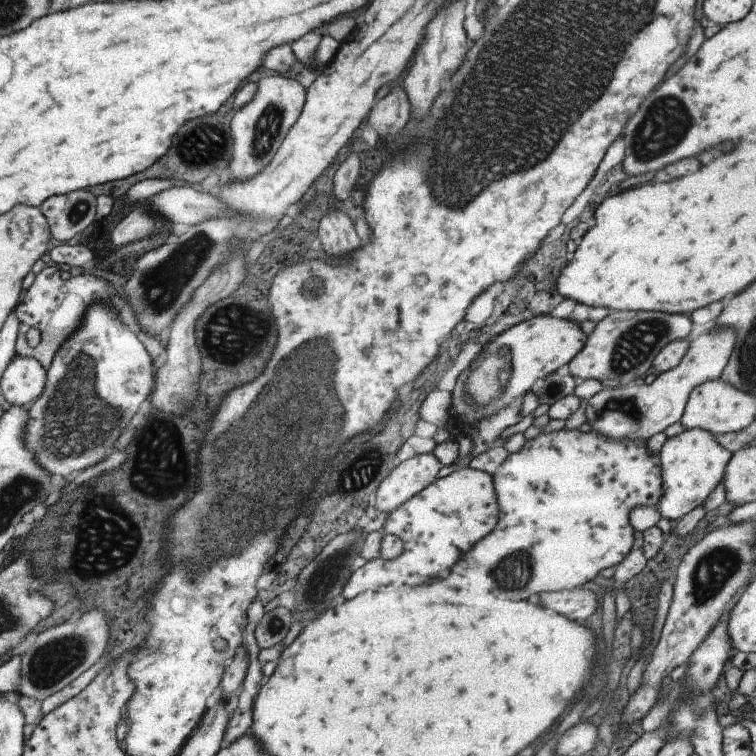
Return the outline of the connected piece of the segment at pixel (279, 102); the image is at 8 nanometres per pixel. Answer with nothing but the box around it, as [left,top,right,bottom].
[228,76,305,181]

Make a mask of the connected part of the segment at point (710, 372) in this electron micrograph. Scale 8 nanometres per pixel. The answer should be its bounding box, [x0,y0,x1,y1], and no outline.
[586,326,736,442]

